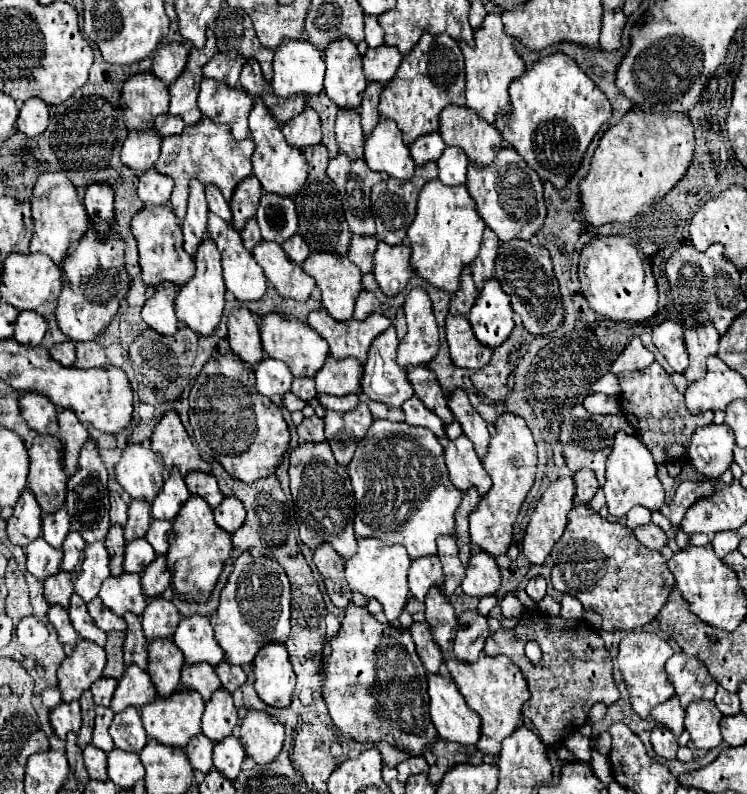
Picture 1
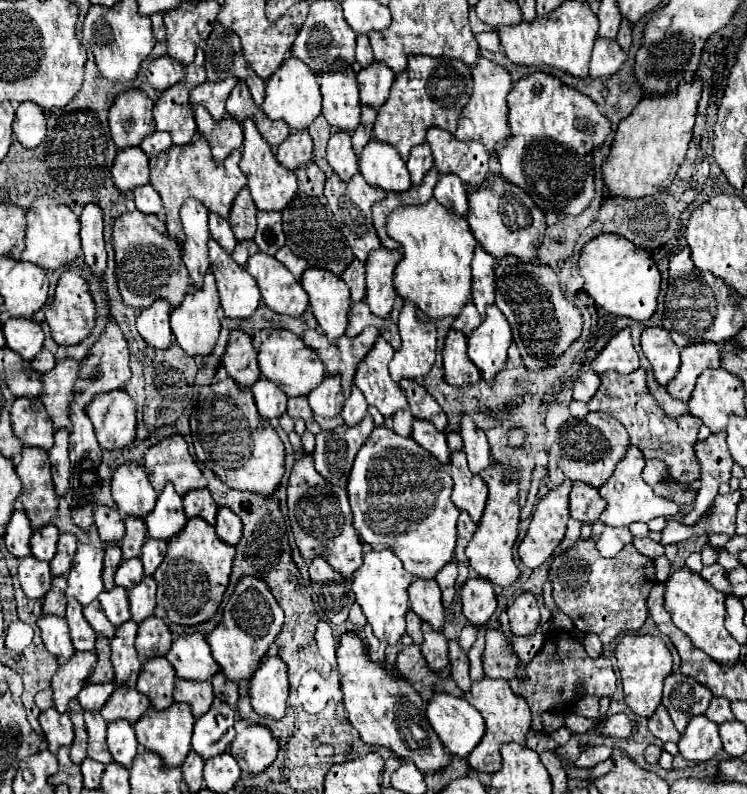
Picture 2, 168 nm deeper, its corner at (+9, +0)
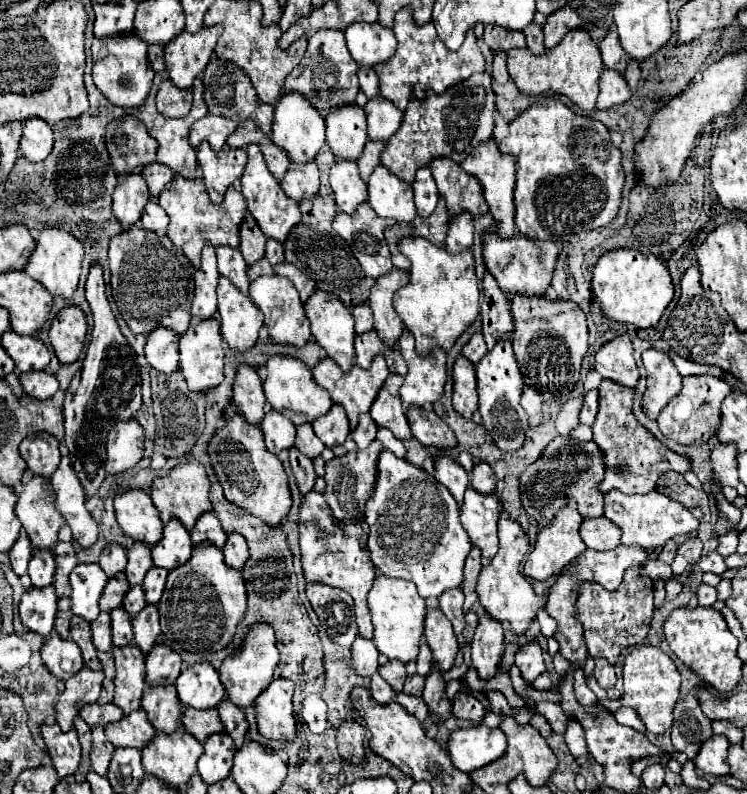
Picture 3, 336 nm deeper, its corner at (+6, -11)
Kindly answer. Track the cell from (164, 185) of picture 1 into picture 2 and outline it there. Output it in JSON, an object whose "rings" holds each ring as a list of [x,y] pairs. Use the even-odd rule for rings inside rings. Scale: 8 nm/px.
{"rings":[[[151,184],[135,188],[133,196],[135,196],[137,210],[141,210],[145,214],[161,214],[161,208],[163,208],[161,198],[157,196],[157,192],[155,192],[155,188]]]}

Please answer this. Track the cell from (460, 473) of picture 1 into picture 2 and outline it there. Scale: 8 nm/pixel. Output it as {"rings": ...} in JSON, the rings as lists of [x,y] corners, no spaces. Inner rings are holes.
{"rings":[[[453,452],[451,454],[451,464],[449,464],[451,478],[455,482],[451,500],[459,510],[465,510],[475,524],[479,524],[485,502],[487,502],[487,484],[481,476],[475,476],[467,468],[467,458],[465,452]]]}

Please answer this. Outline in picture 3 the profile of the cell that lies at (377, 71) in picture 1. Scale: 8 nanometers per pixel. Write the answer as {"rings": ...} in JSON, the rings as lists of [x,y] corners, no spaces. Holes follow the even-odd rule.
{"rings":[[[376,95],[376,99],[370,99],[364,111],[368,117],[368,137],[380,139],[380,141],[386,141],[396,133],[404,115],[394,103],[388,103],[388,99],[384,99],[382,95]]]}

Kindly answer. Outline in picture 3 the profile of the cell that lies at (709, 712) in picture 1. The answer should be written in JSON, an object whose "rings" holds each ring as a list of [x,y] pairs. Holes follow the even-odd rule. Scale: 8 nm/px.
{"rings":[[[714,735],[708,741],[702,743],[696,759],[694,759],[694,767],[698,767],[702,773],[710,773],[710,775],[728,775],[730,767],[728,767],[728,739],[724,739],[722,735]]]}

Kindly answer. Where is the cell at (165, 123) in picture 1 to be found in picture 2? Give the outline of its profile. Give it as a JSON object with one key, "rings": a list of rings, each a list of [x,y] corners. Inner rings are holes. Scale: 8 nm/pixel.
{"rings":[[[155,132],[155,136],[149,136],[141,142],[141,150],[151,158],[151,156],[157,156],[159,152],[171,148],[171,140],[169,140],[169,134],[167,132]]]}

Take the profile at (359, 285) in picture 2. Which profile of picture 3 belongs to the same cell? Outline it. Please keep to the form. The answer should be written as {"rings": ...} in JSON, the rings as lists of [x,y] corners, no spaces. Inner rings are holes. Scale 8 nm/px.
{"rings":[[[356,303],[356,307],[350,307],[354,319],[356,319],[356,333],[364,333],[370,331],[372,325],[372,309],[368,307],[368,303]]]}

